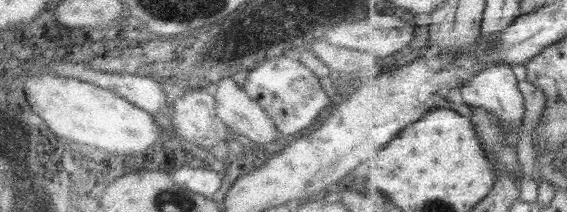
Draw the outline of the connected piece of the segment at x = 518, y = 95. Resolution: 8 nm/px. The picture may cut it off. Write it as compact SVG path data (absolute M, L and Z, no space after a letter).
M494 62L481 69L478 75L462 87L462 99L466 105L482 108L492 112L497 118L501 119L501 126L505 131L505 136L513 134L520 129L526 107L524 107L524 94L518 87L518 79L512 71L512 66L506 62Z

